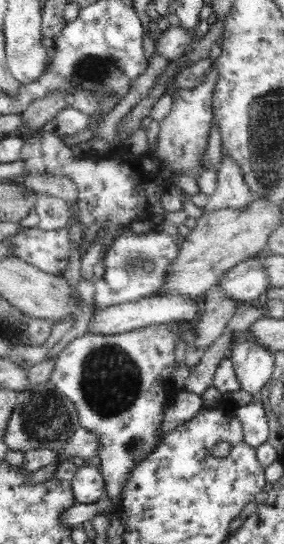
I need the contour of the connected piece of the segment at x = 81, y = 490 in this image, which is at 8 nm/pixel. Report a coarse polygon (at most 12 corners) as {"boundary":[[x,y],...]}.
{"boundary":[[86,460],[70,488],[75,501],[93,503],[105,490],[99,467]]}

